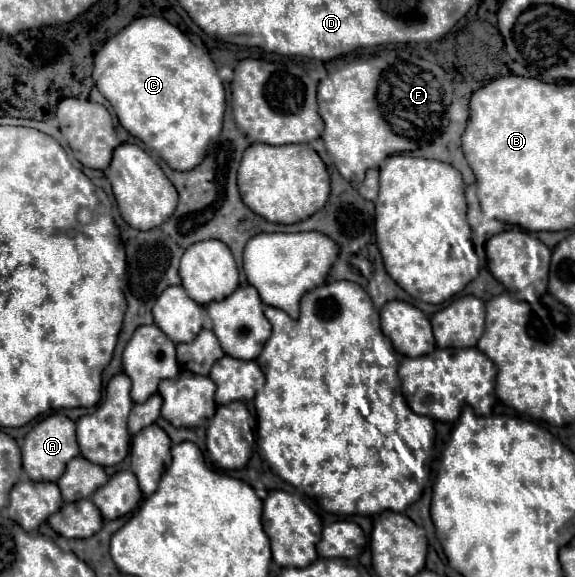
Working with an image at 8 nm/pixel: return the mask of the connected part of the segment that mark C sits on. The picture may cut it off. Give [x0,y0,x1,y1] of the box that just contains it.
[92,17,226,171]

